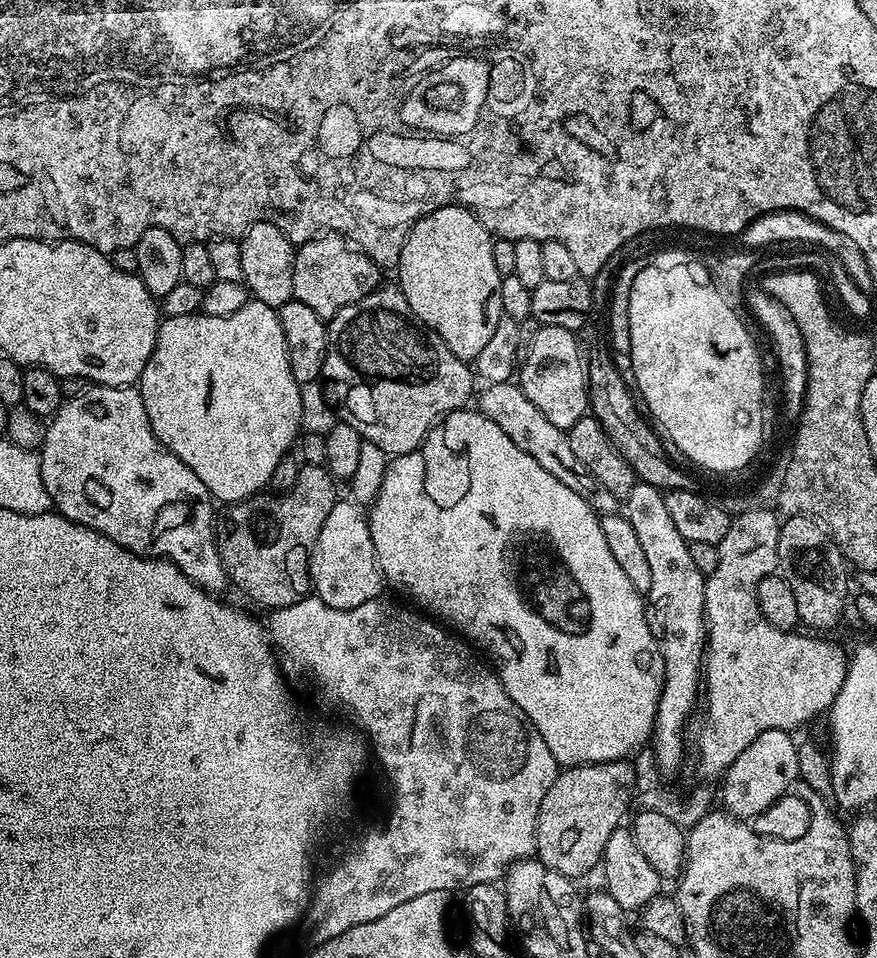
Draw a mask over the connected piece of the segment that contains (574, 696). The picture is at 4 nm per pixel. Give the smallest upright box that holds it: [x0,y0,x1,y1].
[367,412,664,765]

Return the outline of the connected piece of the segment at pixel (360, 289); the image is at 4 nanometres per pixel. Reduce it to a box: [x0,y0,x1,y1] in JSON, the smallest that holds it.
[293,234,382,322]

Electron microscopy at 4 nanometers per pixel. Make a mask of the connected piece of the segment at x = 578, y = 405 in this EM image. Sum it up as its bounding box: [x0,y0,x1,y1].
[518,324,589,430]

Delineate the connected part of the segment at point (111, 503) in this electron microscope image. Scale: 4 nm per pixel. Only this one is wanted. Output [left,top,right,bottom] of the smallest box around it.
[38,386,229,594]

